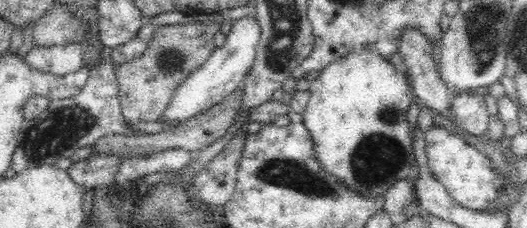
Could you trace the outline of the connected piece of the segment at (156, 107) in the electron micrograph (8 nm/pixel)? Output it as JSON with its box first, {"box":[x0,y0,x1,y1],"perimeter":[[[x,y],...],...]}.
{"box":[114,23,220,125],"perimeter":[[[199,23],[157,26],[151,41],[147,43],[147,49],[141,55],[137,55],[130,62],[115,65],[114,70],[120,83],[122,114],[129,124],[137,125],[139,122],[160,121],[170,104],[173,92],[191,75],[192,71],[199,69],[213,53],[216,48],[213,39],[218,31],[220,31],[220,25]]]}

